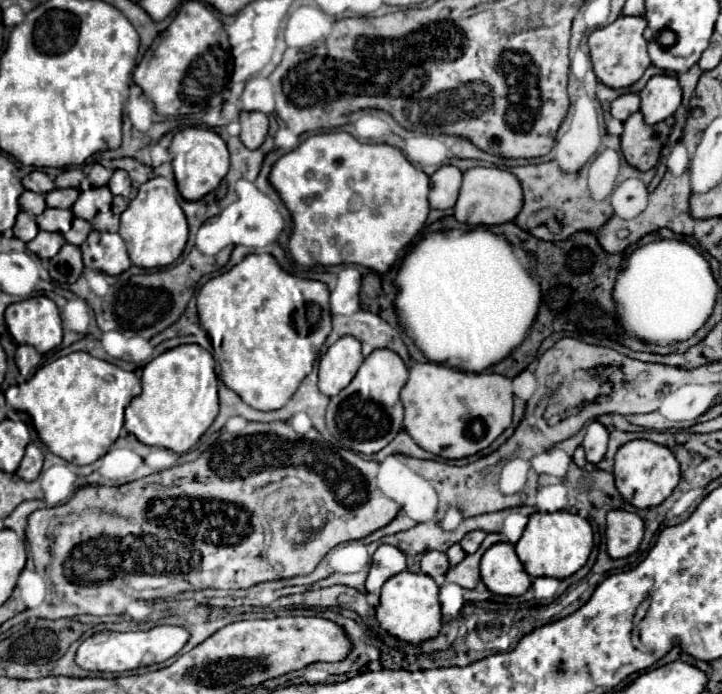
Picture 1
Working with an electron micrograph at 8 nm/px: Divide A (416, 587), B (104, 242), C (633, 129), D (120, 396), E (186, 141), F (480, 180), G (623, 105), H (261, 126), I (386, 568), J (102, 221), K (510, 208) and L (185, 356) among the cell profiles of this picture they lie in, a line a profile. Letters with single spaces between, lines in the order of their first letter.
A
B
C
D
E
F K
G
H
I
J
L

